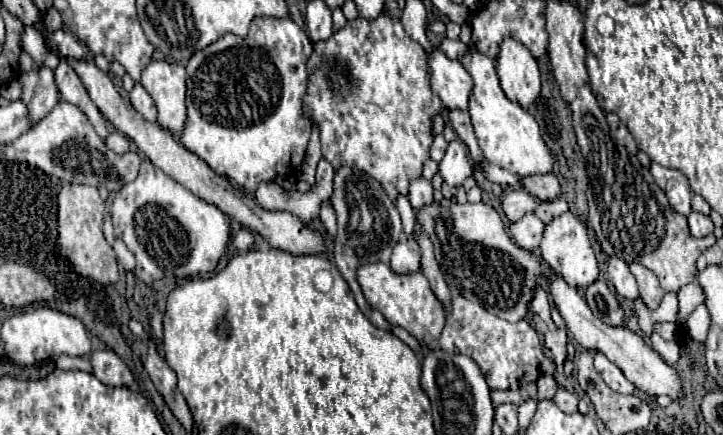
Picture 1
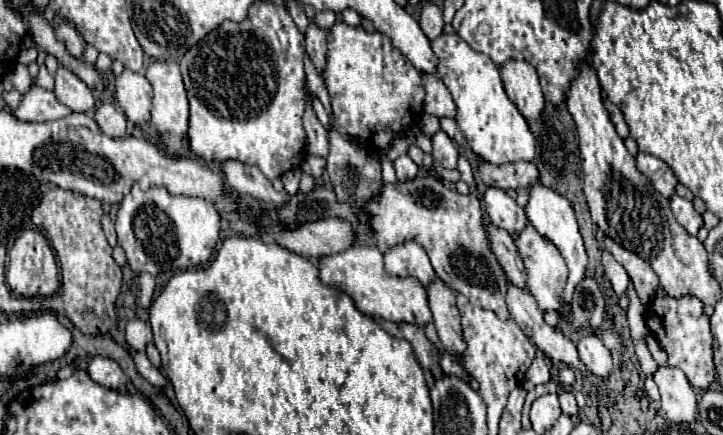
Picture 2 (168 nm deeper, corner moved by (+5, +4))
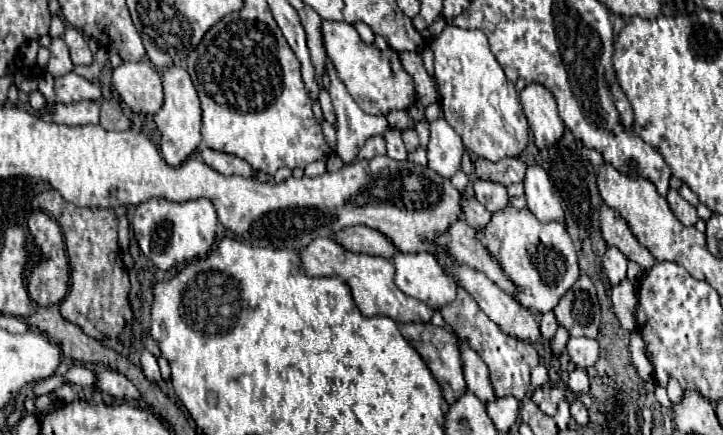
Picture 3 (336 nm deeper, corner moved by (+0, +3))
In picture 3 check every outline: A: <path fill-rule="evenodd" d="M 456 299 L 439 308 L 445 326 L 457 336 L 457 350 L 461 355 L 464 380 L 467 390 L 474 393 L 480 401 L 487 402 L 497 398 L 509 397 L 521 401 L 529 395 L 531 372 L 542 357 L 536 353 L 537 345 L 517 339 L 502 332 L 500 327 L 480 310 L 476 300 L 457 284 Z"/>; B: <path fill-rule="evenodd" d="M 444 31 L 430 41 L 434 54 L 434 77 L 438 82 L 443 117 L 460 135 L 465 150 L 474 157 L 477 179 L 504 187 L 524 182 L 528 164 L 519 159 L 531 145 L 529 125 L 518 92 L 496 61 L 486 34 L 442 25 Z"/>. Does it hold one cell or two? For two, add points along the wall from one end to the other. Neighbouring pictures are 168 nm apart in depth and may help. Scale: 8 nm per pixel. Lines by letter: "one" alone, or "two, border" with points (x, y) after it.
A: two, border (457, 336), (461, 335), (467, 340), (487, 367), (493, 394), (497, 397)
B: two, border (474, 157), (479, 156), (492, 161), (498, 161), (506, 157), (518, 158)

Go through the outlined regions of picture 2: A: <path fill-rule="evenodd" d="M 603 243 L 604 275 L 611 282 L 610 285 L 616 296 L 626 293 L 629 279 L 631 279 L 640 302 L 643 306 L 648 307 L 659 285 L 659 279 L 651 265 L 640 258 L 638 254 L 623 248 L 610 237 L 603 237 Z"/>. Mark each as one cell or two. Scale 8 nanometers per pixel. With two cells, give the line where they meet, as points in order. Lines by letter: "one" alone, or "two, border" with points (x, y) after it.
A: two, border (604, 249), (612, 255), (630, 278)

